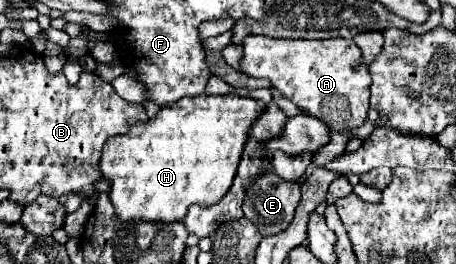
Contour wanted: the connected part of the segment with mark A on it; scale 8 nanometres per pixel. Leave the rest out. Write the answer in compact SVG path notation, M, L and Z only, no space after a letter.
M247 36L243 40L241 72L253 78L269 78L295 106L323 120L331 132L359 128L367 120L371 74L353 40L283 40L271 36Z

